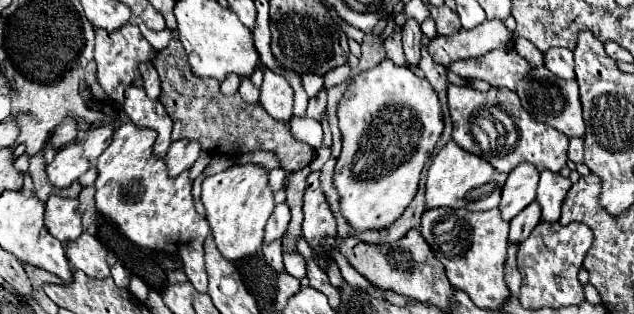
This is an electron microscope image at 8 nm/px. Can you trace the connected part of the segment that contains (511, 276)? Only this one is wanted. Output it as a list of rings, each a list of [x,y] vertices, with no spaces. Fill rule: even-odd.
[[[509,244],[507,262],[505,262],[505,280],[507,280],[507,288],[511,288],[511,296],[517,296],[519,286],[521,286],[521,276],[519,276],[519,270],[517,270],[515,254],[517,254],[517,246]]]

